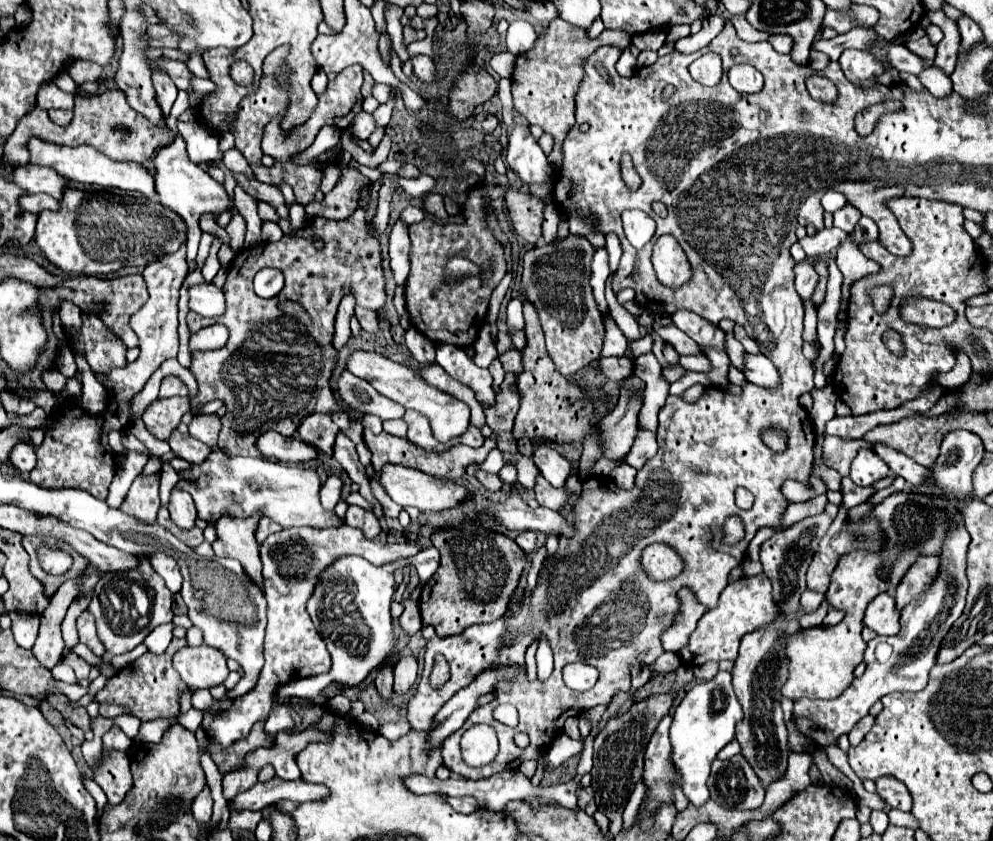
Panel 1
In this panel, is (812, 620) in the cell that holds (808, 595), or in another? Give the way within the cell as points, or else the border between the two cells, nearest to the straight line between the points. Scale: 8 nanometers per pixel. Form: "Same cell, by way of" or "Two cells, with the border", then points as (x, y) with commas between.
Two cells, with the border (802, 613), (815, 613), (817, 609), (820, 607), (823, 599), (826, 597)

